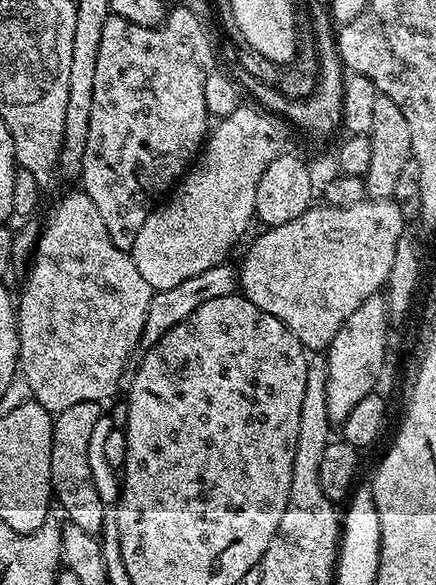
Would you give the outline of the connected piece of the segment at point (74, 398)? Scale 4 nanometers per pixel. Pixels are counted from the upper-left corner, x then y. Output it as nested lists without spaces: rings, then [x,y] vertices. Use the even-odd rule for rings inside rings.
[[[83,190],[68,192],[52,208],[52,213],[48,216],[48,225],[45,223],[40,230],[40,237],[36,239],[36,250],[30,257],[32,269],[28,272],[28,278],[24,282],[24,293],[18,296],[18,307],[16,310],[16,328],[20,331],[20,362],[18,365],[19,375],[24,376],[24,384],[29,388],[31,399],[35,400],[50,413],[58,413],[75,406],[77,402],[94,402],[100,404],[108,400],[116,392],[116,387],[120,384],[120,379],[124,376],[124,363],[128,360],[128,355],[137,351],[142,334],[142,326],[146,322],[146,310],[150,306],[150,298],[153,289],[138,274],[138,266],[134,266],[129,253],[118,250],[114,242],[110,242],[110,233],[106,231],[106,222],[102,222],[102,213],[94,202]]]

